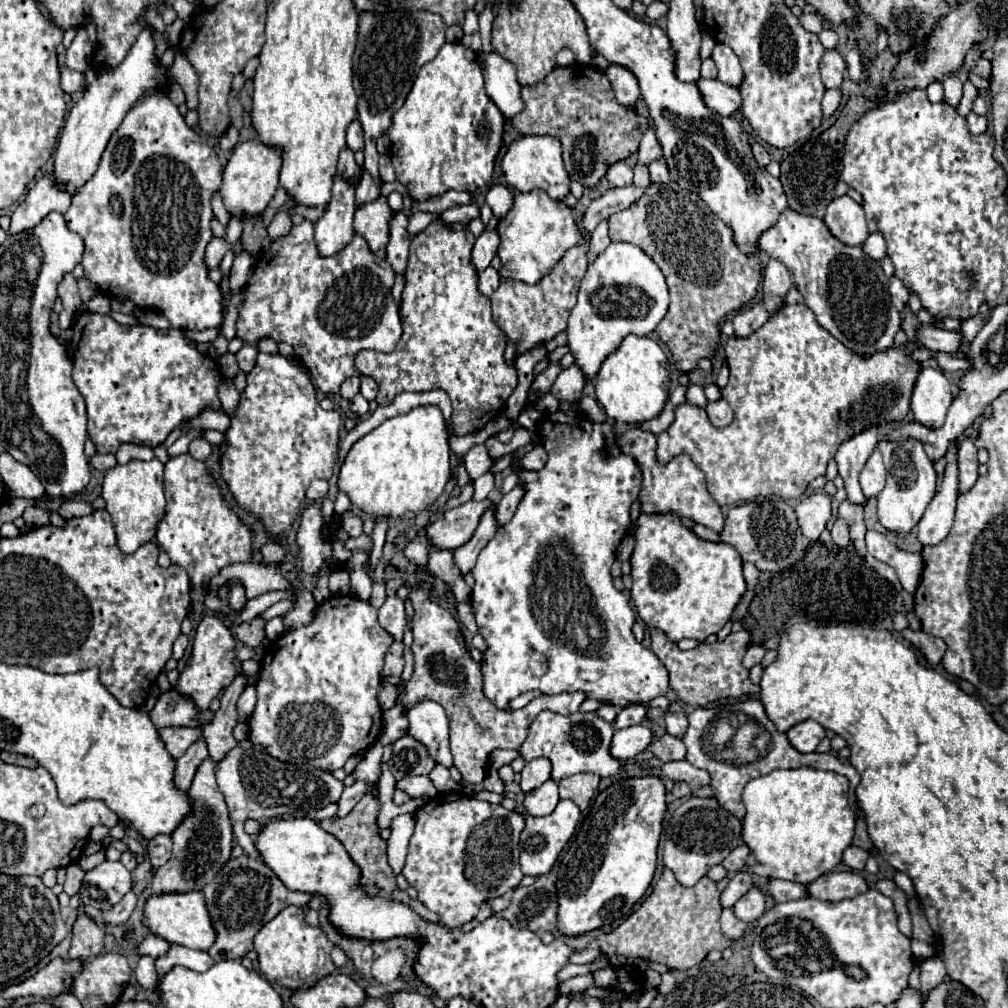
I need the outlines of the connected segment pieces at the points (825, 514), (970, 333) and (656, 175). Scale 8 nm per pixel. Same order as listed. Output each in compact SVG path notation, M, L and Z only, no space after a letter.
M811 492L795 506L799 526L809 540L817 540L831 518L831 500L825 492Z
M983 302L983 304L979 306L979 312L977 312L975 316L971 316L969 320L965 320L965 322L963 322L963 326L961 326L961 332L963 332L963 344L971 344L971 342L973 342L975 334L983 328L985 318L989 316L989 312L991 312L989 304L987 304L987 302Z
M665 160L653 162L649 166L649 172L651 172L651 182L669 182L669 170L667 170Z

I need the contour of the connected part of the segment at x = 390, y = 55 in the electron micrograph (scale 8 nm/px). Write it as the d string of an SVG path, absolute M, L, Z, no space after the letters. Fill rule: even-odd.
M417 10L415 14L399 14L399 16L381 16L371 12L359 14L359 38L353 54L353 86L357 92L357 118L365 130L365 164L363 170L369 172L377 182L379 170L377 160L379 152L375 148L375 140L387 132L391 124L391 116L399 110L413 86L413 80L423 64L433 60L439 48L445 44L445 24L439 14Z

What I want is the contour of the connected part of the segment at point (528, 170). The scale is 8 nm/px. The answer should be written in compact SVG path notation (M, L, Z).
M521 136L503 156L501 168L505 172L507 184L519 192L531 192L533 188L541 188L553 200L563 200L569 194L571 180L561 160L561 142L553 136Z

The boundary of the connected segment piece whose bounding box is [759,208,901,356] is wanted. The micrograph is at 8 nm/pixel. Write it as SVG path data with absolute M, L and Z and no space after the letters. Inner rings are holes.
M789 208L781 212L781 218L775 226L771 226L767 232L761 234L759 246L771 258L783 262L791 270L797 282L797 288L805 296L805 304L815 312L817 322L825 330L829 330L839 342L843 342L847 348L851 348L853 352L861 356L871 356L875 352L881 352L893 346L893 336L901 328L901 316L897 308L891 304L889 290L887 290L889 280L881 270L881 262L869 258L861 246L843 244L829 232L829 228L825 226L821 218L797 214Z

